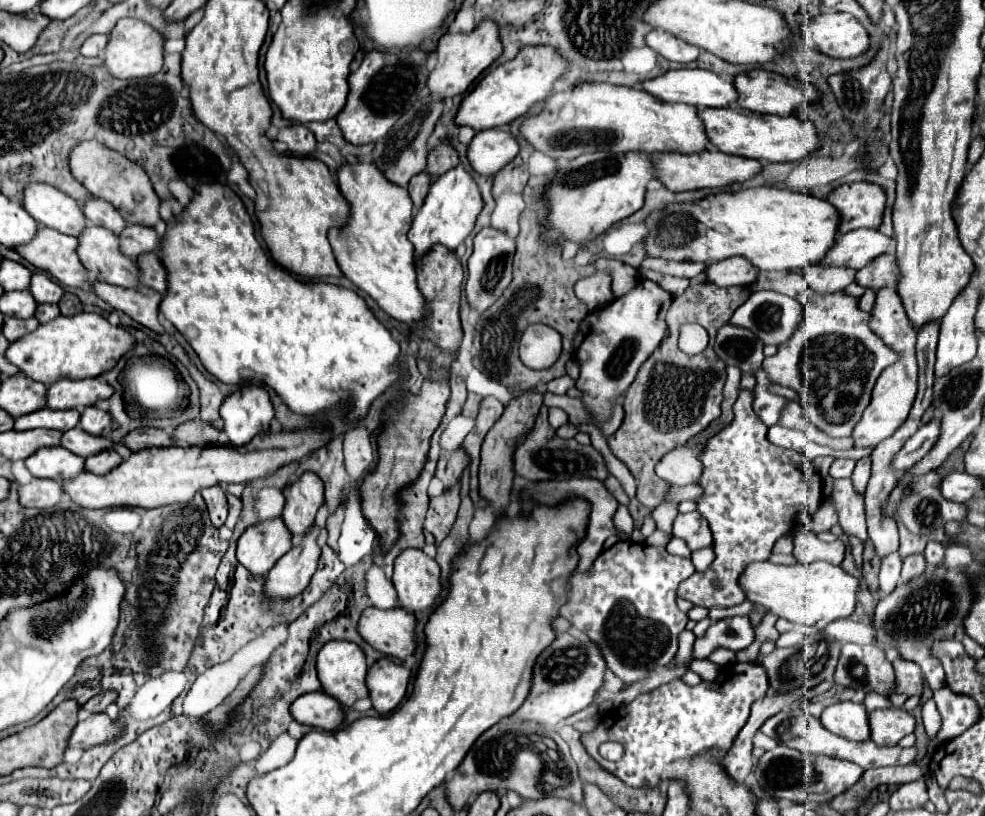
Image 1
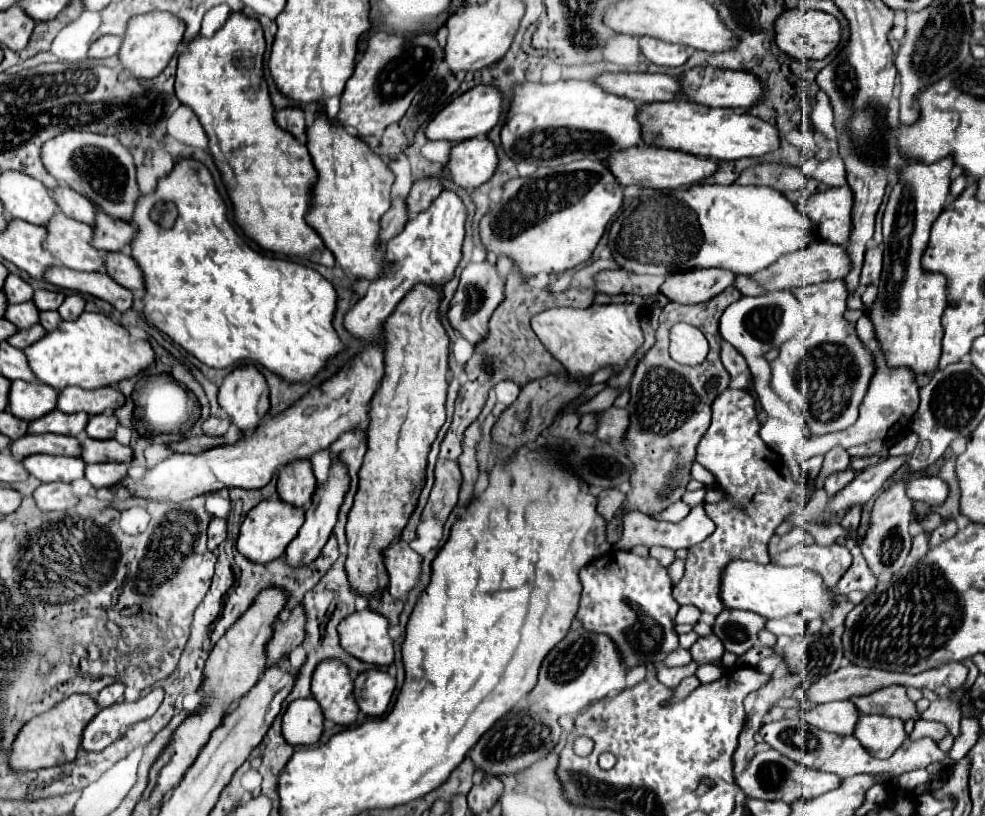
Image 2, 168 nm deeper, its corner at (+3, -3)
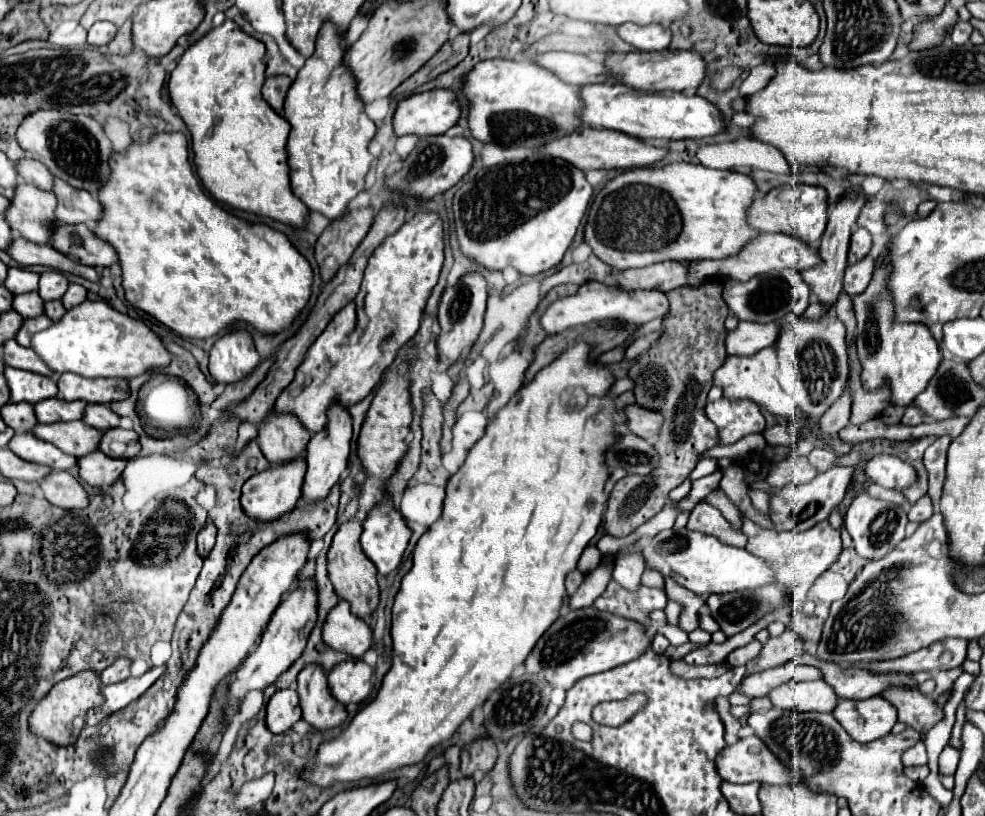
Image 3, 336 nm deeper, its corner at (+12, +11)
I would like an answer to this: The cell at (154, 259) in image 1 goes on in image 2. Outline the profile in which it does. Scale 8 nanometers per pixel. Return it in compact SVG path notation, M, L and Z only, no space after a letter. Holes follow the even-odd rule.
M105 254L105 272L123 288L143 288L141 270L129 254Z

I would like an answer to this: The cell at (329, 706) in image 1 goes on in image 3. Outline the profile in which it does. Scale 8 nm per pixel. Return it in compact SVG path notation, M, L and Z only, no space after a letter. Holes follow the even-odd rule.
M278 690L266 708L266 726L272 734L288 732L302 718L300 698L296 690Z

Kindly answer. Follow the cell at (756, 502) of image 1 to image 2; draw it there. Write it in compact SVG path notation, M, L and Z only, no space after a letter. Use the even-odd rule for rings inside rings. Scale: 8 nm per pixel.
M727 388L713 402L711 426L697 446L697 462L715 474L727 498L719 504L705 504L707 516L715 522L715 532L687 550L685 574L673 588L673 598L679 604L691 604L713 616L725 610L719 598L719 580L725 564L733 558L767 564L769 538L783 518L797 510L797 502L805 498L805 486L799 480L787 480L777 472L759 430L761 424L753 396L745 390Z

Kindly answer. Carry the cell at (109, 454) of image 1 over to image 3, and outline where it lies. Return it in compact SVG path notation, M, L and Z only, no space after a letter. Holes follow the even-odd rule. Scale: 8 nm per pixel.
M94 450L82 458L78 458L78 466L80 466L80 478L96 488L108 488L110 484L114 484L124 466L126 460L124 458L110 458L100 450Z

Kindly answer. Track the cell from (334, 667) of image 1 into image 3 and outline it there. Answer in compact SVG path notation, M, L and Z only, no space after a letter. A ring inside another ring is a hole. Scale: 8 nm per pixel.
M308 664L298 674L298 694L302 704L302 718L316 730L336 728L348 716L346 706L332 696L326 670L320 664Z

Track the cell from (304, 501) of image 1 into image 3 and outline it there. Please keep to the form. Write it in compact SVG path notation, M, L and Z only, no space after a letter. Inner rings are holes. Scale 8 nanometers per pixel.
M272 416L260 426L258 446L270 464L280 466L304 456L310 436L292 416Z

